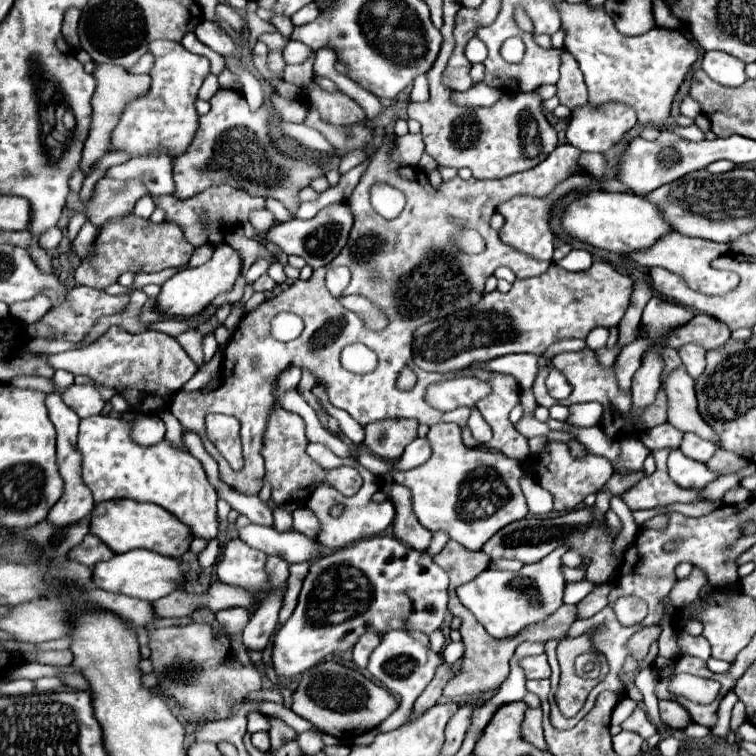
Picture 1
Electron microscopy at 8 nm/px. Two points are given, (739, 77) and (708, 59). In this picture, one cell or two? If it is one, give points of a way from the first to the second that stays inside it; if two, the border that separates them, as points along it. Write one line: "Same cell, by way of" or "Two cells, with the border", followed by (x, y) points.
Same cell, by way of (713, 67)

